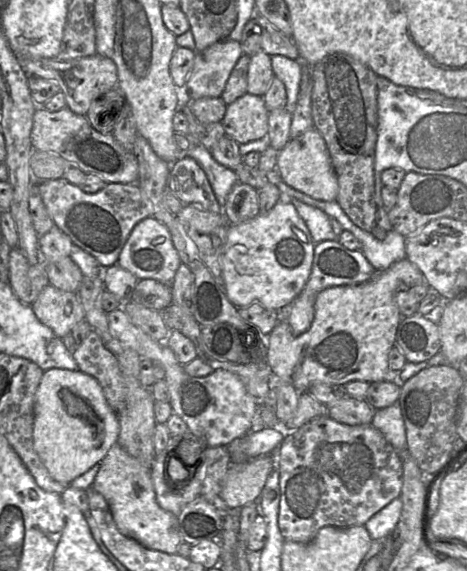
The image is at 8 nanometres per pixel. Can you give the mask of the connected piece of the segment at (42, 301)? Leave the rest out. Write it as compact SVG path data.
M48 284L31 305L36 317L56 336L63 338L85 319L76 292L65 292Z

